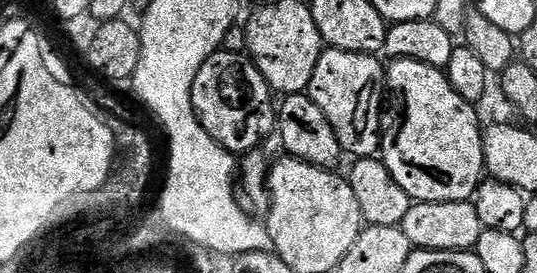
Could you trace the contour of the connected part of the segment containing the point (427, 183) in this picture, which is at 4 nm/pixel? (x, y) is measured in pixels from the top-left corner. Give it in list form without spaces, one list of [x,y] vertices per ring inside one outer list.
[[[399,56],[398,61],[388,65],[388,97],[394,100],[394,114],[389,114],[388,135],[382,138],[381,160],[386,162],[391,174],[404,191],[415,202],[452,203],[469,201],[477,194],[478,186],[484,180],[486,160],[484,159],[483,122],[478,122],[478,113],[471,102],[466,101],[456,87],[452,87],[450,78],[439,66],[423,61],[413,61],[410,57]]]

